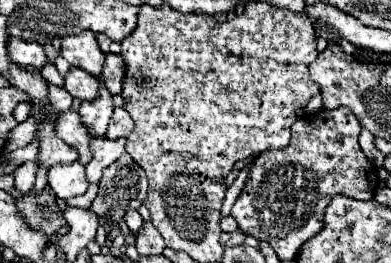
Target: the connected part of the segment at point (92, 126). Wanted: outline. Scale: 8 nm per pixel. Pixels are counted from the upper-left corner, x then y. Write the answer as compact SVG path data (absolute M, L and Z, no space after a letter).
M100 80L100 90L98 90L98 98L90 100L90 102L82 102L78 112L84 120L84 124L88 126L88 130L96 136L96 138L102 138L106 128L108 128L108 122L110 122L110 116L112 116L112 110L114 110L114 104L112 104L112 94L108 92L108 88L104 86L104 82Z

